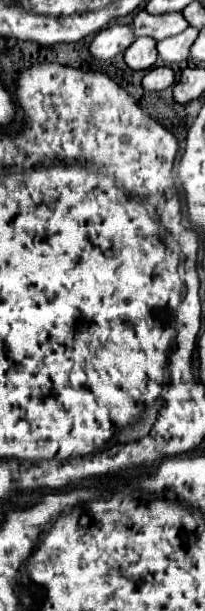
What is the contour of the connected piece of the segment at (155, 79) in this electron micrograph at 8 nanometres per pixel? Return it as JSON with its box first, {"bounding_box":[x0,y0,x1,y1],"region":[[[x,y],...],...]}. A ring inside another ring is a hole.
{"bounding_box":[143,65,175,91],"region":[[[155,65],[149,69],[149,73],[143,77],[143,87],[149,91],[161,91],[173,85],[175,71],[167,65]]]}

